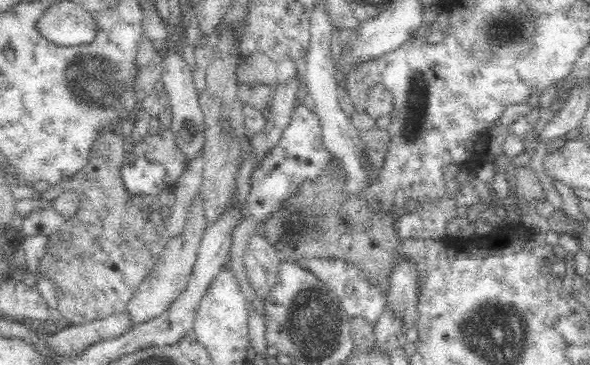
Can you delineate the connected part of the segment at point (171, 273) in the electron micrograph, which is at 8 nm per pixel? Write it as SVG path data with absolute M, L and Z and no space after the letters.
M199 189L188 207L183 230L180 234L169 238L159 260L155 263L155 268L152 268L151 274L143 280L134 298L127 304L127 310L132 314L134 322L142 323L159 316L185 290L207 227L203 197Z

